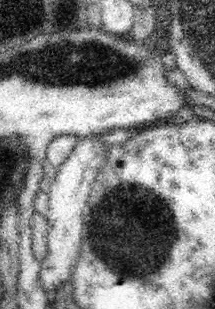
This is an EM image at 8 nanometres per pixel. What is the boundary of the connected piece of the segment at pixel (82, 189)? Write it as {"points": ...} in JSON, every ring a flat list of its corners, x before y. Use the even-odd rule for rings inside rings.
{"points":[[98,135,80,137,69,158,59,166,57,174,49,190,49,224,48,254,41,261,40,281,44,290,56,290,68,282,78,251,82,244,83,214,88,202,91,188,108,157,110,146]]}

